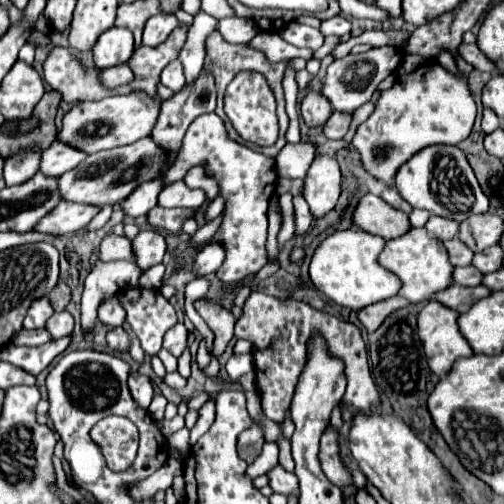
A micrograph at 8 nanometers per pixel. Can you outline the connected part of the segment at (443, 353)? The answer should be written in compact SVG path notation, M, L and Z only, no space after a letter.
M430 300L418 314L418 338L428 356L428 366L436 376L446 376L456 360L468 358L472 352L456 324L458 312Z

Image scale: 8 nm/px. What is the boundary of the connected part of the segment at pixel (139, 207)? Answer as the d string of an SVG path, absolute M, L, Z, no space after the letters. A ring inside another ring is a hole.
M158 178L158 182L146 182L146 186L138 186L138 190L134 190L134 194L130 194L130 198L122 202L124 212L128 216L148 214L148 210L156 206L160 190L162 190L162 178Z

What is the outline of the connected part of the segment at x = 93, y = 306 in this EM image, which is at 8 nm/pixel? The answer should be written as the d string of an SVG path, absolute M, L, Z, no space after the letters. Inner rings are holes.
M96 260L90 274L86 276L86 288L82 292L82 332L90 334L96 326L96 310L104 296L110 296L118 290L118 284L124 288L136 288L138 276L142 270L134 262L102 262Z

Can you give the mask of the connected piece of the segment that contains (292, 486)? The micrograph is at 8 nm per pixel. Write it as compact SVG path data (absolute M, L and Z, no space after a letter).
M276 466L274 470L268 472L270 476L270 486L274 492L284 494L284 496L300 496L300 488L298 488L298 478L292 472L282 470L282 466Z

